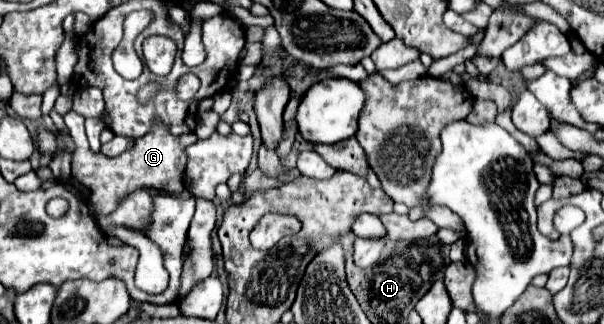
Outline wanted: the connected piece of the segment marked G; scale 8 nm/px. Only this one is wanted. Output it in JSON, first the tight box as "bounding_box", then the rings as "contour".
{"bounding_box":[71,122,197,218],"contour":[[[157,122],[145,136],[135,140],[135,144],[129,150],[125,150],[123,154],[119,154],[115,158],[107,158],[103,154],[85,152],[83,136],[73,138],[75,152],[73,152],[71,170],[73,170],[73,176],[91,192],[91,198],[89,198],[91,214],[95,218],[111,214],[115,210],[115,206],[119,206],[119,202],[125,198],[125,194],[131,194],[135,190],[153,188],[153,190],[161,190],[167,194],[181,194],[183,192],[181,170],[185,168],[185,152],[183,150],[189,144],[193,144],[195,140],[197,140],[195,134],[175,138],[167,130],[167,126]]]}

